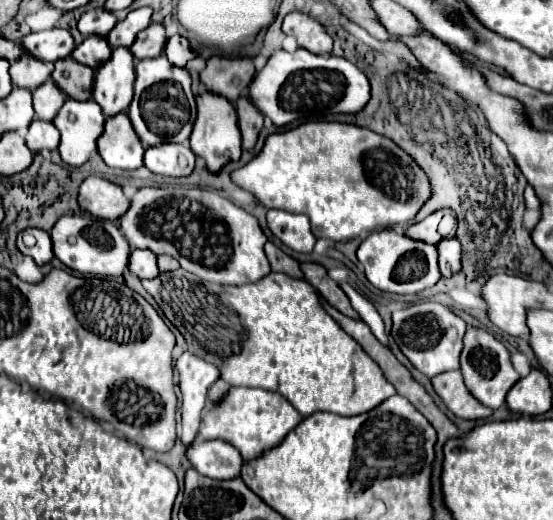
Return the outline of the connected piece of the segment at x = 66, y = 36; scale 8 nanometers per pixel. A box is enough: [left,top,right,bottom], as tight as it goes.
[20,29,74,61]

